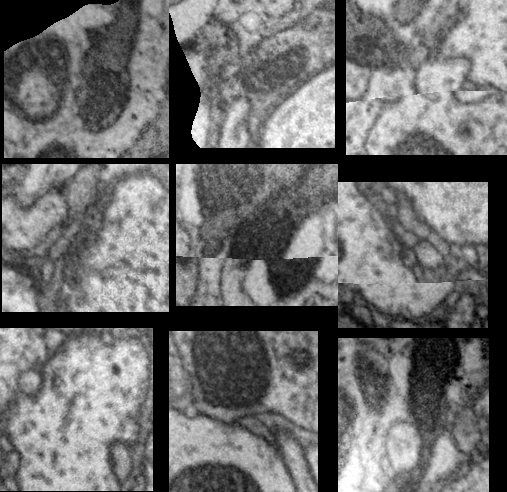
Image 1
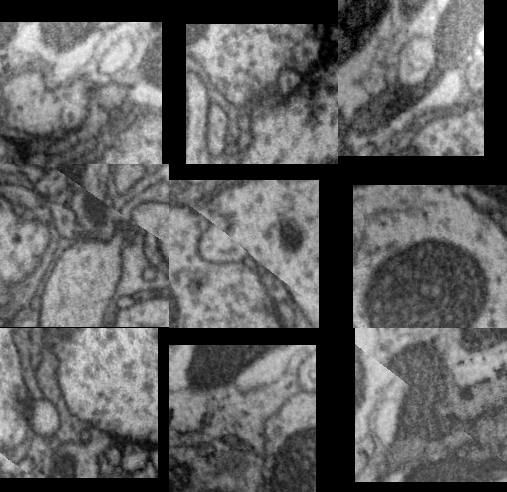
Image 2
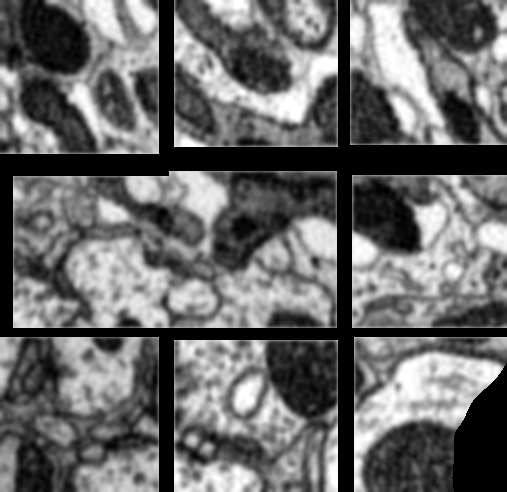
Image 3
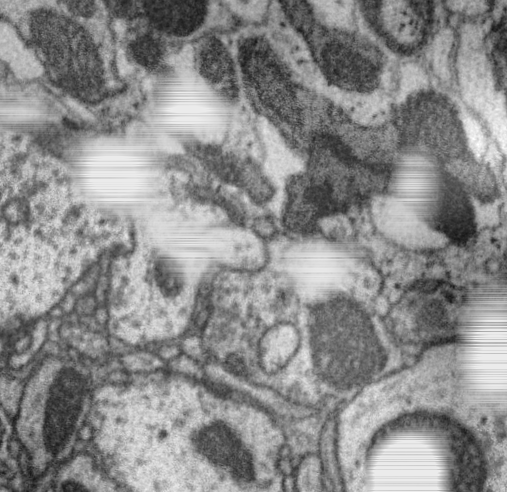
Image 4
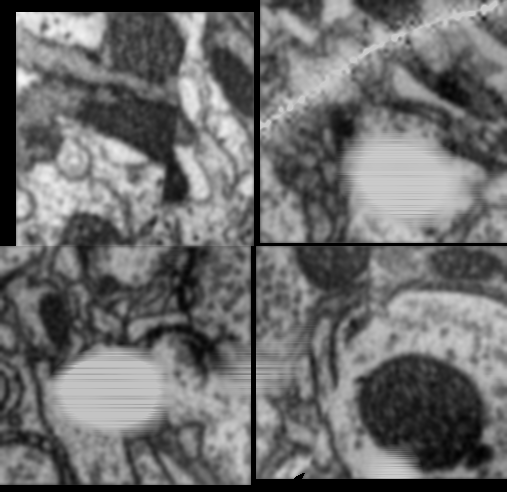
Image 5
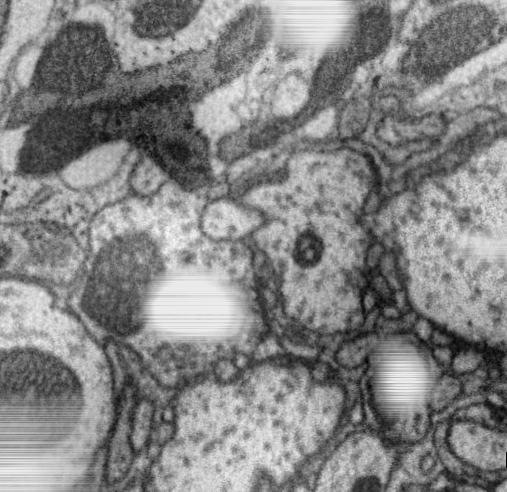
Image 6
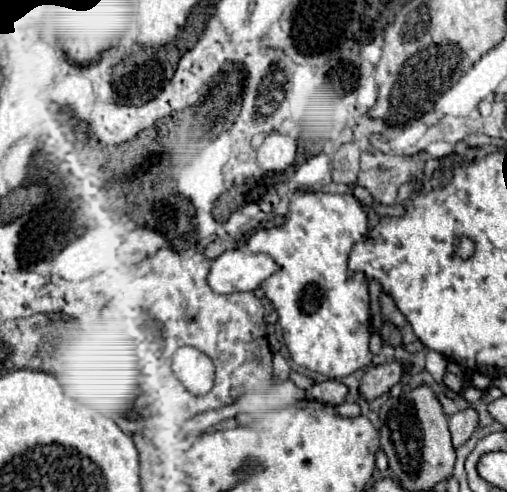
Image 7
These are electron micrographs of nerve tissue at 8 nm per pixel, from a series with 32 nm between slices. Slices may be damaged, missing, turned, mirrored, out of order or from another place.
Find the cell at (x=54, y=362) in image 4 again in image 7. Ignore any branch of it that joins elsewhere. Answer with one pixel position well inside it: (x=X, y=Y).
(x=415, y=431)

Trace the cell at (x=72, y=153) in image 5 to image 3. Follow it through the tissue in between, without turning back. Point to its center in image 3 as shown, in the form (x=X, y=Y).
(x=273, y=255)

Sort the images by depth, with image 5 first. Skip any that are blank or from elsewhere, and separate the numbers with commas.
5, 2, 1, 6, 3, 7, 4

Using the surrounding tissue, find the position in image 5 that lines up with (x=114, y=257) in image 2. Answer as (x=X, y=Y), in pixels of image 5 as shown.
(x=48, y=399)

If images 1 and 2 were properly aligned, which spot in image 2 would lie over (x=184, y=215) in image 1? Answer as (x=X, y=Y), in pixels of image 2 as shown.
(x=375, y=430)

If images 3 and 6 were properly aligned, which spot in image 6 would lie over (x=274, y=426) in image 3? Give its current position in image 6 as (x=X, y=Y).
(x=158, y=346)

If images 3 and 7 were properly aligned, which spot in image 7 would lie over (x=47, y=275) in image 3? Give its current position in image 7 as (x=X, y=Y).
(x=385, y=222)

